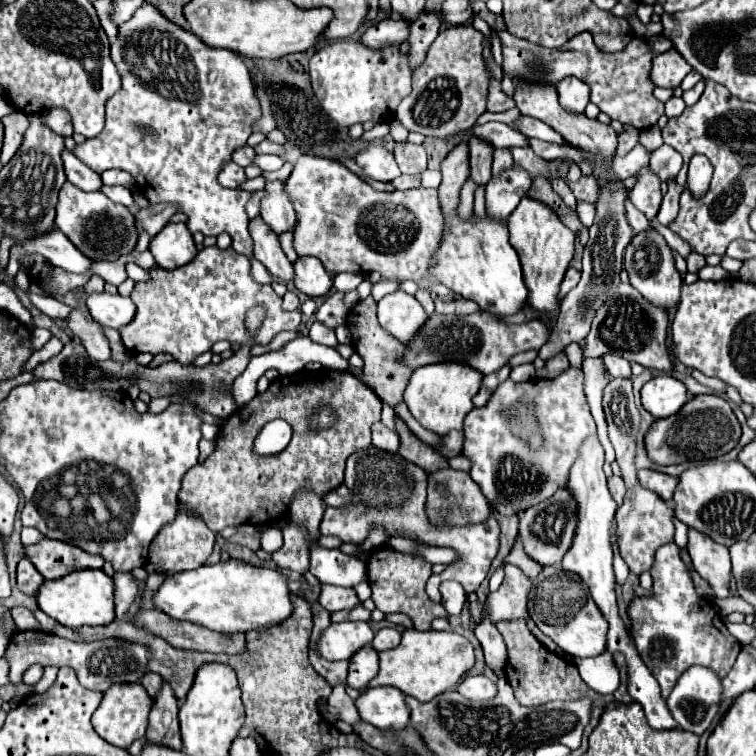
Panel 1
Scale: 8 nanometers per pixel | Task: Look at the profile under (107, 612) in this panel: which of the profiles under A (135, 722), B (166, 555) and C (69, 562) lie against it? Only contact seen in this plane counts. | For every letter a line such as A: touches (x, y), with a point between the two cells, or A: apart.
A: apart
B: apart
C: touches (72, 572)

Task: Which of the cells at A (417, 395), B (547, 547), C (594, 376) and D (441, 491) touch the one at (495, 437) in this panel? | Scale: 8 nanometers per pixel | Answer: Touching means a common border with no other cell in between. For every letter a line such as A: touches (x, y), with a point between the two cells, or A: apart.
A: touches (465, 417)
B: touches (543, 500)
C: touches (587, 400)
D: touches (479, 488)

